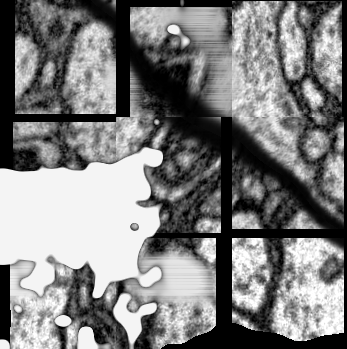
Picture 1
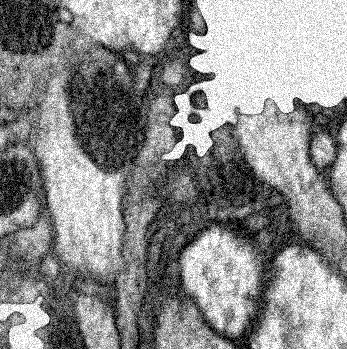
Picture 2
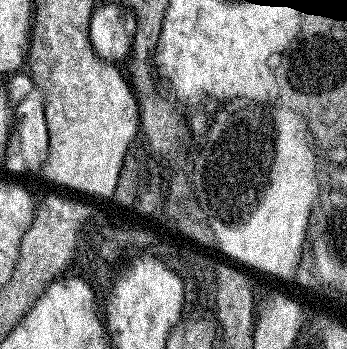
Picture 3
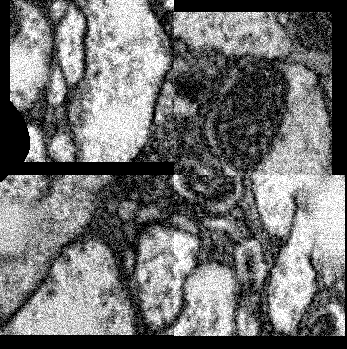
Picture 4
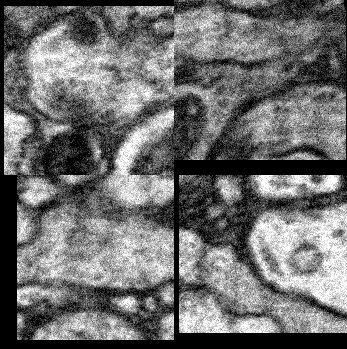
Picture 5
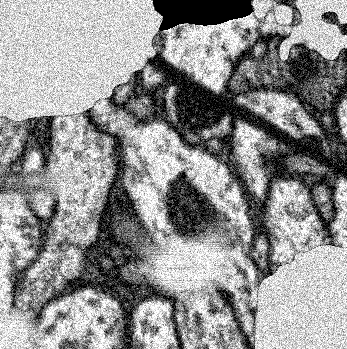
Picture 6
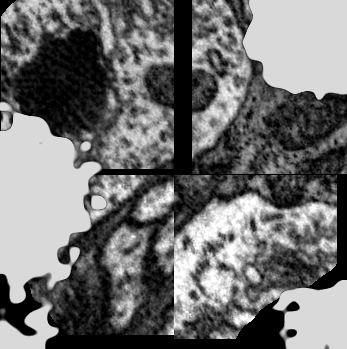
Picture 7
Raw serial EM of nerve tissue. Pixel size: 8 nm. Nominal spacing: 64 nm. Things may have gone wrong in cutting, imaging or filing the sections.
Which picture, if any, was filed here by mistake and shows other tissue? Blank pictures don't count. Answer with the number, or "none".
7

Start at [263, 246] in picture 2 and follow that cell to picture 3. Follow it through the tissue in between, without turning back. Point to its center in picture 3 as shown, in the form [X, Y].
[105, 275]

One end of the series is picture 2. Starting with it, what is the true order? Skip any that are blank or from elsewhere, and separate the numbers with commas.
2, 3, 4, 1, 5, 6

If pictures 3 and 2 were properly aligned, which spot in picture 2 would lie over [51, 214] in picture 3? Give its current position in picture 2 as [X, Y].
[311, 186]

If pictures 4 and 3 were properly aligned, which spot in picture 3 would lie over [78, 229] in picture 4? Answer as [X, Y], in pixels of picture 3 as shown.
[62, 264]

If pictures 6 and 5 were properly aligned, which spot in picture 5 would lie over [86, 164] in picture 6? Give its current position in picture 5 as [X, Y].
[135, 252]

